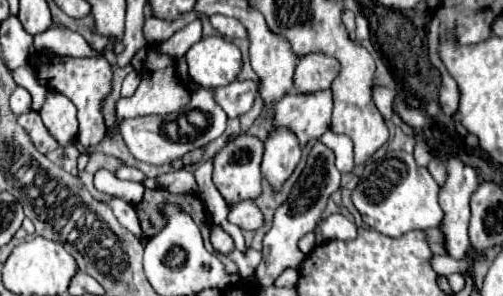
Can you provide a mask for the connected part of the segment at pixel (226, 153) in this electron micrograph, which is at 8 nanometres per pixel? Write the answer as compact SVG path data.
M238 135L216 153L212 181L216 189L220 191L220 195L224 197L224 201L228 203L228 207L234 207L246 199L260 197L262 193L262 171L260 171L262 155L264 155L264 143L254 135Z

